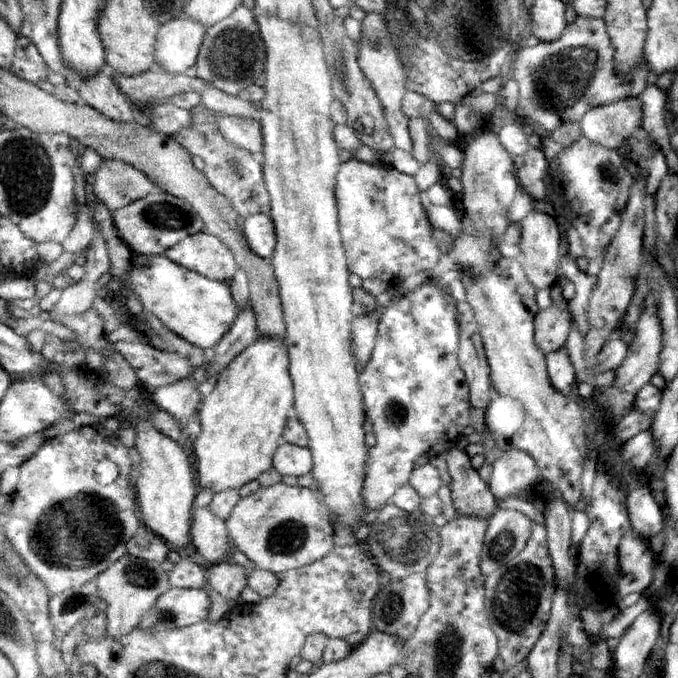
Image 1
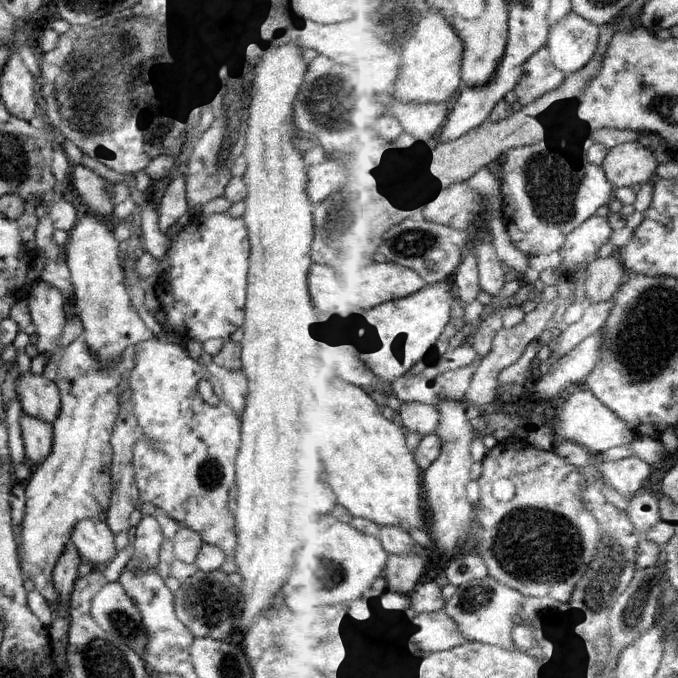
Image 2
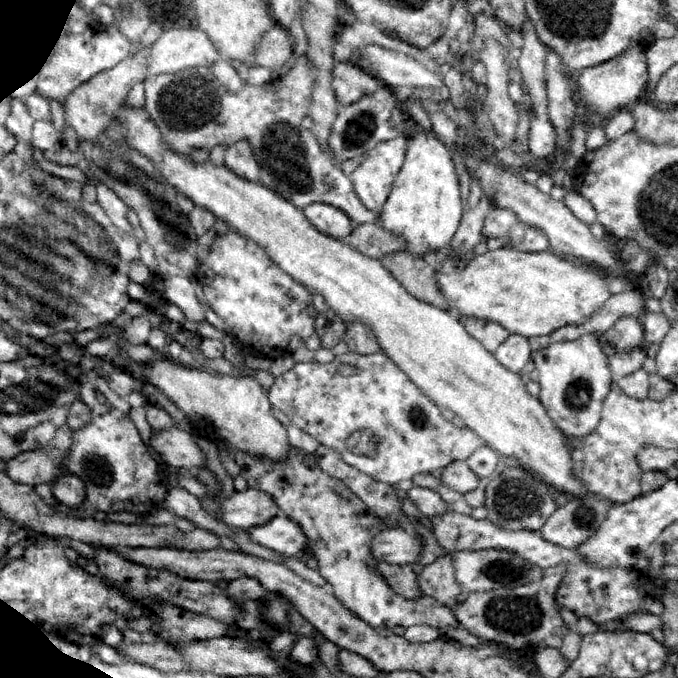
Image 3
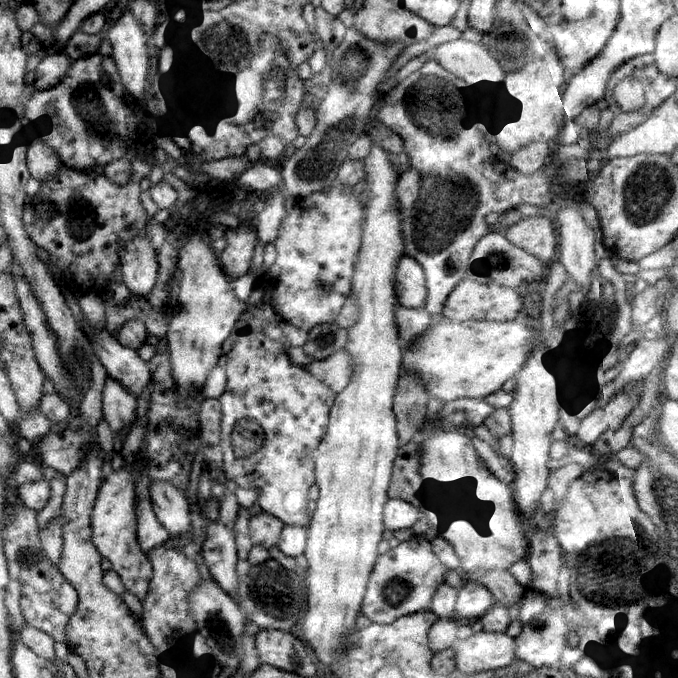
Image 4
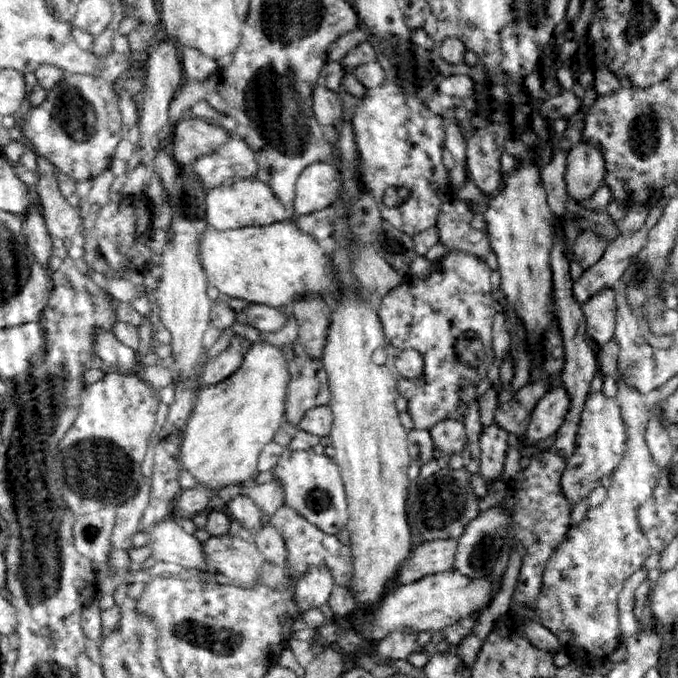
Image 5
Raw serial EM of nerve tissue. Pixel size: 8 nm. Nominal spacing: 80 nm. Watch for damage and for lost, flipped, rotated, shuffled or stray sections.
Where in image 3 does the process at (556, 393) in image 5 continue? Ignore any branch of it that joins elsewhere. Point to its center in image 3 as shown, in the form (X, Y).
(397, 546)

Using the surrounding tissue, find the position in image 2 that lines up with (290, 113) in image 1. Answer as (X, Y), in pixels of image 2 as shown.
(282, 166)

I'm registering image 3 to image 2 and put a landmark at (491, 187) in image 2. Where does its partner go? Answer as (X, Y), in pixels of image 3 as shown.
(362, 31)

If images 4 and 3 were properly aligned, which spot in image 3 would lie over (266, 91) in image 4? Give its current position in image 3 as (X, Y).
(85, 241)

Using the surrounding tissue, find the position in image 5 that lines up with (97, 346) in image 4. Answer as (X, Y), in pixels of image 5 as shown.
(623, 263)

